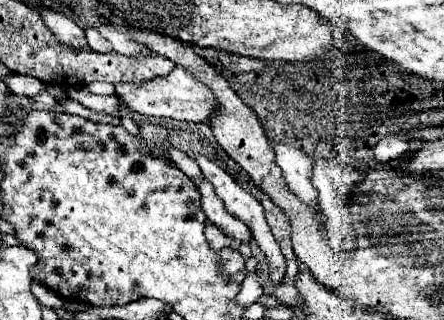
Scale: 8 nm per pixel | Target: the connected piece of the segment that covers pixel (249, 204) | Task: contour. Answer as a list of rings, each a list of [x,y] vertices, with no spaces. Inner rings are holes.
[[[198,155],[198,165],[200,165],[200,169],[202,169],[202,173],[204,173],[204,177],[214,185],[214,191],[216,191],[216,195],[224,201],[224,209],[232,215],[232,217],[236,217],[236,219],[240,219],[242,223],[246,223],[248,225],[248,229],[250,229],[250,233],[252,233],[252,241],[258,245],[258,249],[262,251],[262,255],[266,257],[266,265],[268,265],[268,279],[272,281],[272,285],[278,285],[278,283],[282,283],[282,279],[284,279],[284,267],[286,267],[286,261],[284,261],[284,255],[280,253],[280,247],[278,247],[278,243],[276,243],[276,239],[272,237],[272,233],[270,233],[270,227],[268,227],[268,223],[266,223],[266,219],[264,219],[264,209],[260,207],[260,203],[256,201],[256,199],[252,199],[252,195],[248,195],[248,191],[244,191],[240,185],[236,185],[234,183],[234,179],[228,175],[228,173],[224,173],[224,169],[220,169],[216,163],[212,163],[210,159],[206,159],[206,157],[202,157],[202,155]]]

